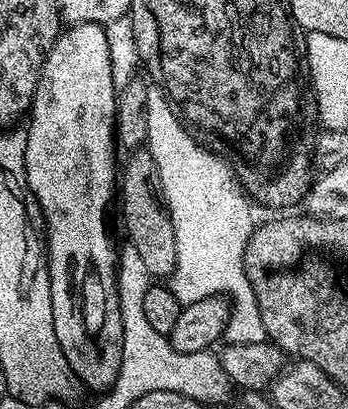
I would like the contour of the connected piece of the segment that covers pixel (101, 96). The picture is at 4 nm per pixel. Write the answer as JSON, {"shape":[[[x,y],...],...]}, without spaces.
{"shape":[[[84,22],[66,29],[63,36],[58,37],[57,45],[49,49],[45,58],[45,69],[37,81],[37,92],[33,96],[31,117],[28,119],[27,152],[25,153],[25,182],[31,191],[31,198],[41,205],[41,214],[45,217],[45,226],[49,229],[49,283],[51,284],[51,308],[53,323],[59,340],[59,348],[65,350],[67,364],[78,374],[81,385],[86,391],[104,392],[113,385],[113,375],[119,372],[121,363],[121,301],[115,293],[115,246],[113,250],[113,234],[105,223],[105,213],[115,206],[115,170],[113,174],[113,146],[115,147],[115,87],[111,80],[110,56],[105,49],[105,31],[96,22]]]}

